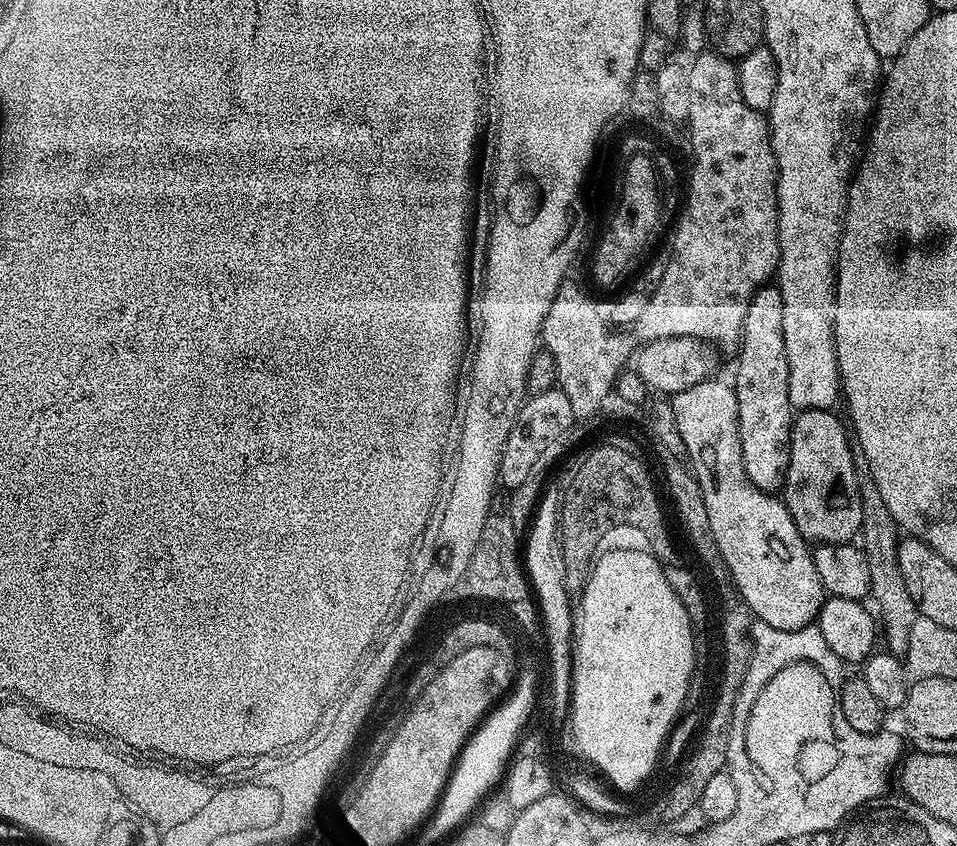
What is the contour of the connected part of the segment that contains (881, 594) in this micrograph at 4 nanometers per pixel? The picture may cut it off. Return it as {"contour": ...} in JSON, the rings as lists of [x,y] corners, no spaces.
{"contour":[[[871,480],[865,483],[862,498],[862,524],[858,535],[859,547],[866,554],[866,562],[870,562],[871,599],[880,600],[878,620],[882,625],[882,640],[887,651],[893,656],[904,658],[910,646],[911,627],[918,615],[914,598],[910,598],[910,590],[906,587],[906,578],[902,578],[902,570],[898,566],[898,529],[890,510],[886,510],[886,502],[882,502],[882,494],[878,494],[878,486]]]}

